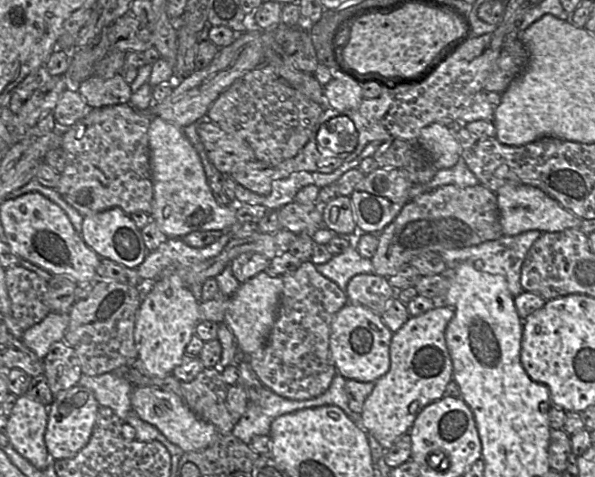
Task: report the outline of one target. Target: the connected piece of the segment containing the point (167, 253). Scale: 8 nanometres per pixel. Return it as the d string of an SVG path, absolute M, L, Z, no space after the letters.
M224 233L217 241L201 248L191 247L181 238L168 238L156 250L146 254L136 271L142 280L155 279L173 264L189 264L189 260L203 261L218 255L231 238L230 233Z

